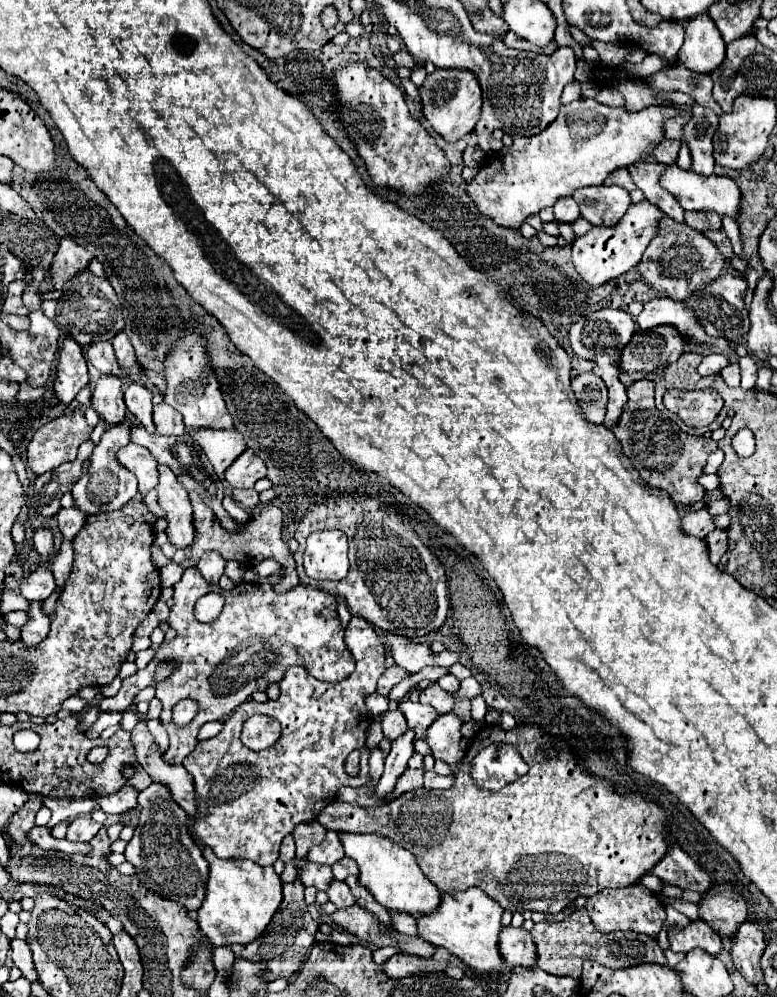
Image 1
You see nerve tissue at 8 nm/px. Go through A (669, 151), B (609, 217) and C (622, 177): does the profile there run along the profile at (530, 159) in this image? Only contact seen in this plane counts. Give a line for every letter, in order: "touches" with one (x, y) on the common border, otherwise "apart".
A: touches (656, 146)
B: touches (586, 186)
C: touches (612, 172)

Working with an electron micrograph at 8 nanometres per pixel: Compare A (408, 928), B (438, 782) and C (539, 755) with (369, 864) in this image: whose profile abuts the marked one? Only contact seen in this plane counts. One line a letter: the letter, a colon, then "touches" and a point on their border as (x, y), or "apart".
A: touches (403, 912)
B: apart
C: touches (403, 848)

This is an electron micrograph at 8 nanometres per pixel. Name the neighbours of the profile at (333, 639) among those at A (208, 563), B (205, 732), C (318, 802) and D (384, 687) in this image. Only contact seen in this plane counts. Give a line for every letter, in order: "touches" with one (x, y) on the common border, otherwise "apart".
A: touches (203, 577)
B: touches (208, 721)
C: touches (324, 680)
D: apart

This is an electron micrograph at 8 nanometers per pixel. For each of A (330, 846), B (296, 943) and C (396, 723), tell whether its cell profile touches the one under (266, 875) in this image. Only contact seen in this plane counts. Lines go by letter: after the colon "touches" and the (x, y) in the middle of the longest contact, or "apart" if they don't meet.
A: apart
B: touches (267, 925)
C: apart

